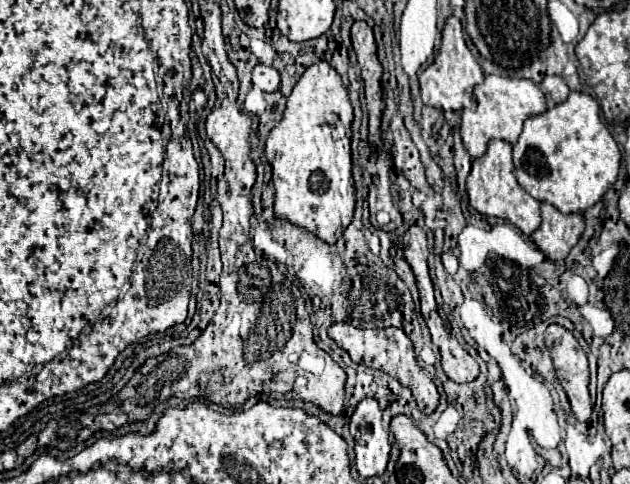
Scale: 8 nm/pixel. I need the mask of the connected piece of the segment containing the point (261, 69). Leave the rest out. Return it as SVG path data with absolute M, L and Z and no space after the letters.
M258 64L252 70L252 84L264 92L276 92L280 88L280 74L272 66Z

